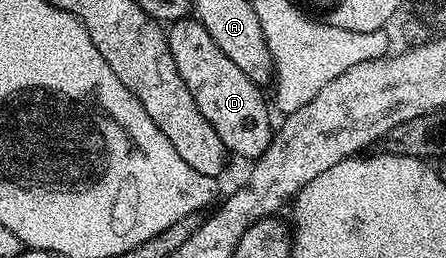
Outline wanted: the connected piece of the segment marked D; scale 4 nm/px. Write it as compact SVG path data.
M194 17L178 19L166 31L170 45L170 57L174 57L174 65L178 65L178 73L182 81L186 81L186 89L198 101L198 109L202 109L202 117L214 125L214 133L222 137L222 145L233 156L255 161L267 151L274 134L274 123L268 116L268 103L264 100L261 88L218 45L204 26Z

